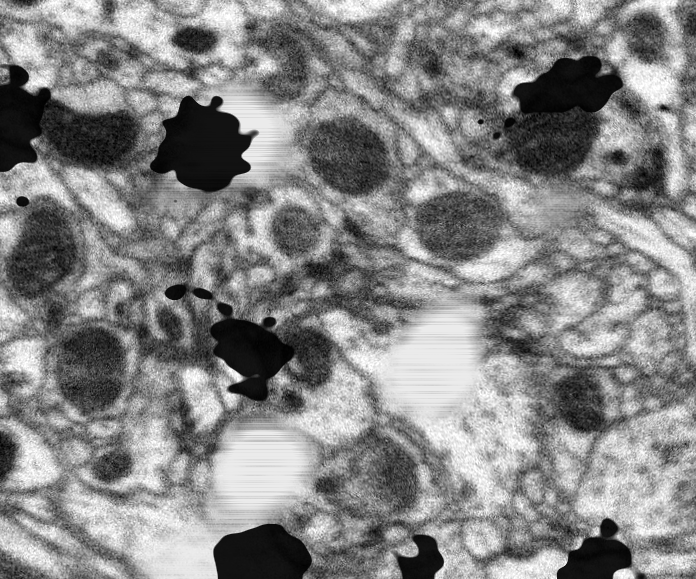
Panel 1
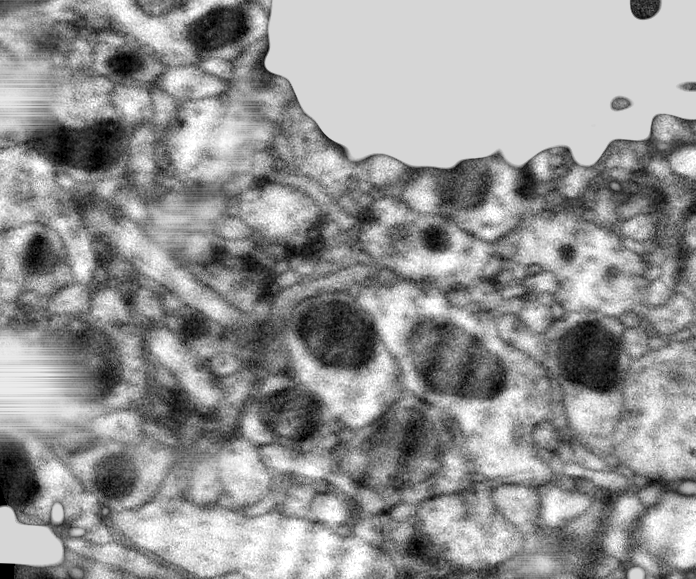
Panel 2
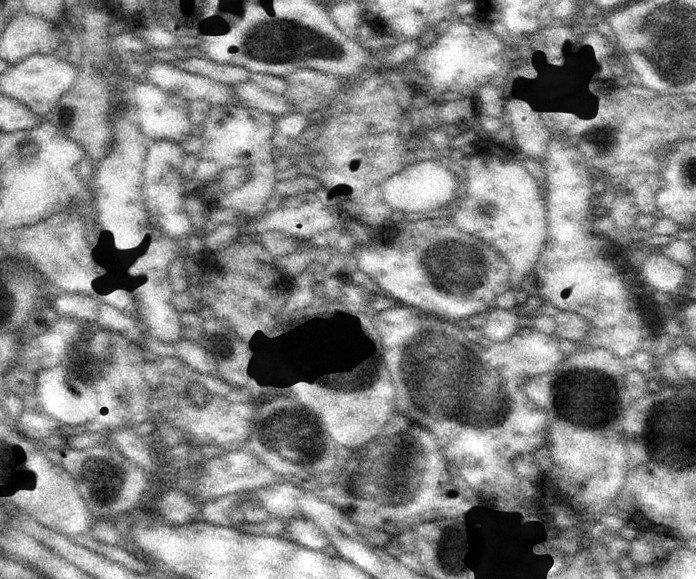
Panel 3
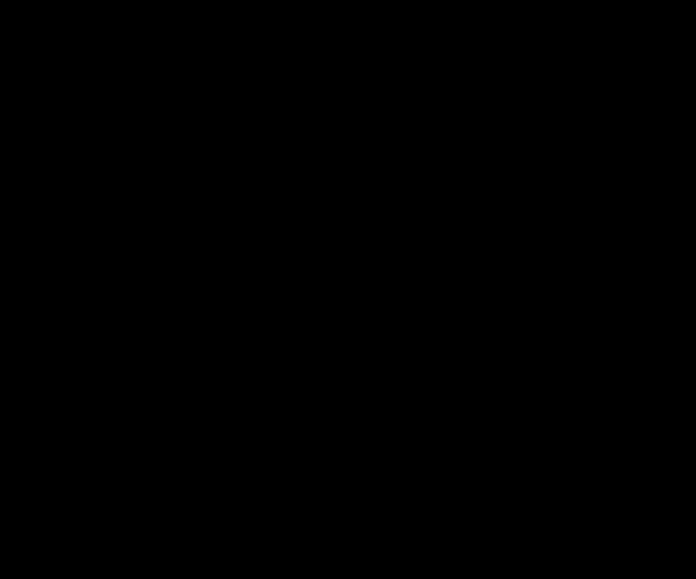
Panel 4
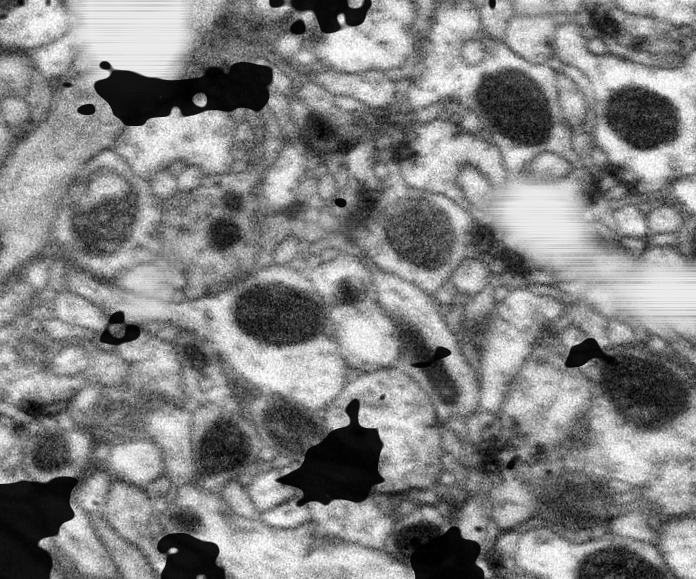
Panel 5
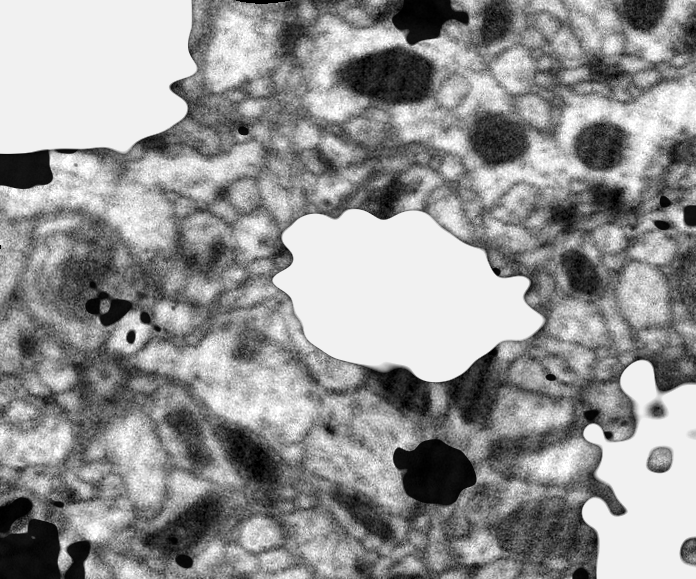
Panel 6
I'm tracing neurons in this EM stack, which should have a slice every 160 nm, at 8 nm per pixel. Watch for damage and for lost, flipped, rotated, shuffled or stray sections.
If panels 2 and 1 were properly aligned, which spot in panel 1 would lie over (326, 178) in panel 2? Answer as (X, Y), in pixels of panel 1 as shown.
(327, 201)

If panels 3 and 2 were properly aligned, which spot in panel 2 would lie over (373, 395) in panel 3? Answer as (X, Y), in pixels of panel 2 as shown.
(369, 373)

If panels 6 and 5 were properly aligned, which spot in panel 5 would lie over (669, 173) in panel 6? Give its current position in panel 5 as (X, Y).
(685, 146)

